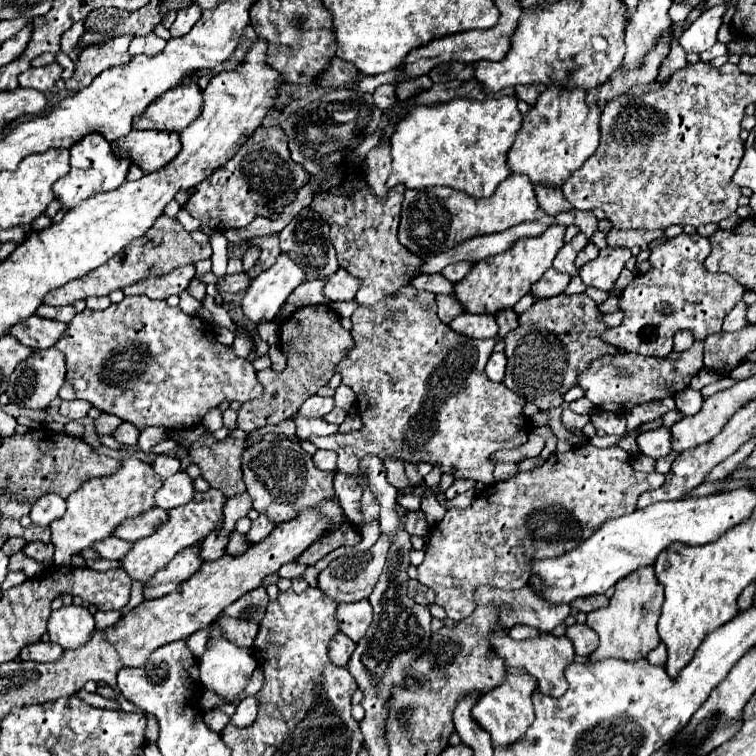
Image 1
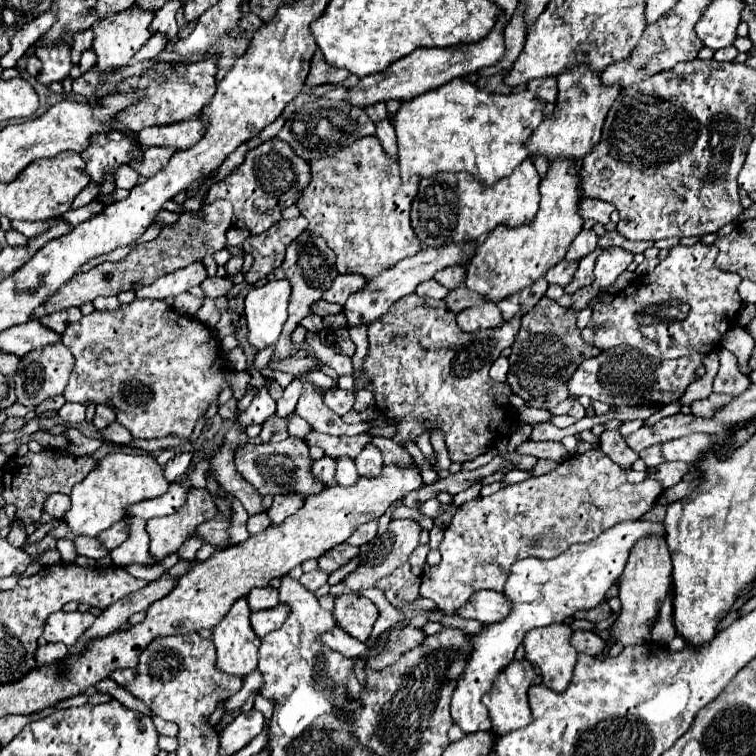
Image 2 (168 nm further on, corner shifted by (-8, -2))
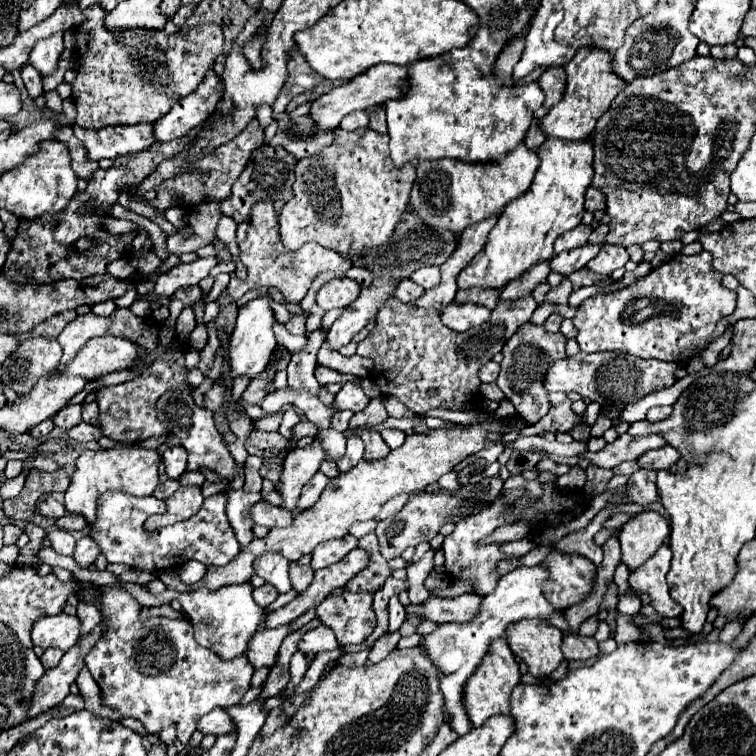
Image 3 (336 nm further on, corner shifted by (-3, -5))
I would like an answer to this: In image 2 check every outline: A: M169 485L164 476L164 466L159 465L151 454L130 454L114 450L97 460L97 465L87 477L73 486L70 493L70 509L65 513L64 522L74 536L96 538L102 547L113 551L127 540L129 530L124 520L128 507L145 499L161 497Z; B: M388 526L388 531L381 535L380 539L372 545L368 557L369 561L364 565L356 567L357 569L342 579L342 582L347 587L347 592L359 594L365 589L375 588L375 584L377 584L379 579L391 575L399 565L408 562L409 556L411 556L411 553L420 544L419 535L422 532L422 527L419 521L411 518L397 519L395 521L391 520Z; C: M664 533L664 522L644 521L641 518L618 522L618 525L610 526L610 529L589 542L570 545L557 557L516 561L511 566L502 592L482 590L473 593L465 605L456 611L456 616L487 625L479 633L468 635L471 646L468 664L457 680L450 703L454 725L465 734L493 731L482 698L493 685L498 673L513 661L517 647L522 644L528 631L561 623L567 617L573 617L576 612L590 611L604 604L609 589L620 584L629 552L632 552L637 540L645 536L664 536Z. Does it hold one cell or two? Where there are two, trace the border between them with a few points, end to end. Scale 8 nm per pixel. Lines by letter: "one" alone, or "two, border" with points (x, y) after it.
A: two, border (123, 520), (118, 520), (111, 524), (96, 538)
B: one
C: two, border (502, 591), (504, 598), (509, 604), (508, 613), (501, 620), (487, 624)

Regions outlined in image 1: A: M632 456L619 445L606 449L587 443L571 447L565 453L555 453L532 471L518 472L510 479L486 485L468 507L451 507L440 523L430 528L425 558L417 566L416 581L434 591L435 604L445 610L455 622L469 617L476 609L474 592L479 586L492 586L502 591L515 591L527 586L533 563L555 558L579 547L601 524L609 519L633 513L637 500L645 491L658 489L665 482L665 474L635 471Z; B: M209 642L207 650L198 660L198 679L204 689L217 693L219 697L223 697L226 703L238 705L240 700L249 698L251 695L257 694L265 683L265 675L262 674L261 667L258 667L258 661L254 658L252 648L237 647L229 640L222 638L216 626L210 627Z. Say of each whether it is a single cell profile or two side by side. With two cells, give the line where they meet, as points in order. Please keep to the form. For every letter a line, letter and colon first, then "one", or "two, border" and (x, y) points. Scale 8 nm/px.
A: one
B: two, border (257, 665), (238, 697), (240, 699)

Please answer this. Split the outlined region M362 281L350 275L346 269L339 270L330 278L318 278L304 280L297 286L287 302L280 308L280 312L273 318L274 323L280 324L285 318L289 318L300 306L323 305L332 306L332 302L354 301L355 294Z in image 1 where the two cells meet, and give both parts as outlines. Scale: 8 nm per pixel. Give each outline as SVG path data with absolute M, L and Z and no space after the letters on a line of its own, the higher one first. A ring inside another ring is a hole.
M339 268L330 276L329 281L326 281L323 293L332 302L354 301L361 285L362 281L358 277L350 275L346 269Z
M318 278L313 280L304 280L304 283L297 286L287 302L280 308L280 312L273 318L274 323L280 324L285 318L289 318L300 306L323 305L332 306L332 301L325 297L323 289L329 278Z

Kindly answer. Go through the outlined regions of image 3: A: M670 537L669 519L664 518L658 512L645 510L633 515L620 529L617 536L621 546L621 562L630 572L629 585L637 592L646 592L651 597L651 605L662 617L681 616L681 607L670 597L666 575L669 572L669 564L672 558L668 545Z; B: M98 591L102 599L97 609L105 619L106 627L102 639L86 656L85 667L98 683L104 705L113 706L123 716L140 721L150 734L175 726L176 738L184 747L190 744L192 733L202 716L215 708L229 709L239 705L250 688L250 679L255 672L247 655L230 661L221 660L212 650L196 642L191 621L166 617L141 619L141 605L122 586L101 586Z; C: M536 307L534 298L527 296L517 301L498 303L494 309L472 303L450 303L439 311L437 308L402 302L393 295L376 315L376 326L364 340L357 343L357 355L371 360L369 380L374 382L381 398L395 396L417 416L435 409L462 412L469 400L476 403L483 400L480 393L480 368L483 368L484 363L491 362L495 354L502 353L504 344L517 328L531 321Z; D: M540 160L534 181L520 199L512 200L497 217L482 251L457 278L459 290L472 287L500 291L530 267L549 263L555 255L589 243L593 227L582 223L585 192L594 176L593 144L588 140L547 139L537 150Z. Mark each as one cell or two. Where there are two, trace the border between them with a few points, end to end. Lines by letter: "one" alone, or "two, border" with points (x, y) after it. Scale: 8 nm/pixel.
A: two, border (667, 543), (665, 542), (640, 567), (630, 573)
B: one
C: two, border (492, 309), (485, 321), (464, 331), (455, 331), (447, 327), (439, 315), (440, 311)
D: two, border (581, 223), (569, 231), (565, 231), (554, 242), (553, 250), (555, 254)

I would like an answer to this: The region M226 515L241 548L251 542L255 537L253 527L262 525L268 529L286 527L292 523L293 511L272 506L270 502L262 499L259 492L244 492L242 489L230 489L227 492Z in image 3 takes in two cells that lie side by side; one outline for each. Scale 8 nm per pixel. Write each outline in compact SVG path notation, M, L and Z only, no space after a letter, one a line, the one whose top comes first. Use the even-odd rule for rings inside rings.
M230 489L227 492L226 515L234 533L236 540L240 543L241 548L251 542L255 537L253 527L255 526L252 517L250 517L250 507L262 499L259 492L244 492L242 489Z
M260 499L250 507L250 517L255 525L262 525L268 529L286 527L292 523L293 511L281 508L281 506L272 506L270 502Z

